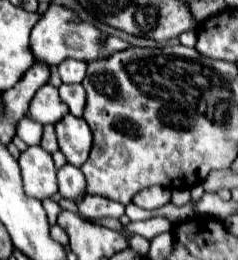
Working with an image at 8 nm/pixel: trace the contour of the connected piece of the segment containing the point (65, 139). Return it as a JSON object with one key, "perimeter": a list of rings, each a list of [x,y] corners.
{"perimeter":[[[67,114],[63,116],[63,120],[55,124],[55,130],[59,140],[59,150],[67,156],[67,162],[81,166],[89,158],[93,144],[93,134],[89,124],[83,118]]]}

